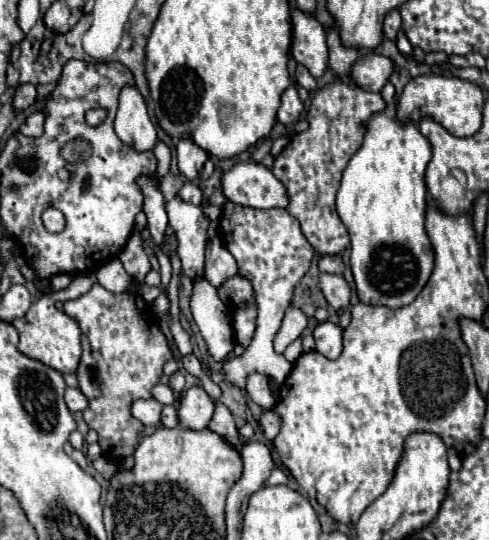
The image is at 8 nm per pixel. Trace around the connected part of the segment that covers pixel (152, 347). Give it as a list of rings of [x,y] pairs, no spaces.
[[[94,284],[88,294],[64,302],[64,312],[80,324],[84,334],[81,338],[82,360],[78,366],[80,390],[90,398],[90,404],[84,410],[84,420],[88,428],[98,432],[98,444],[106,458],[120,460],[122,456],[130,456],[138,444],[138,434],[144,428],[136,418],[132,418],[130,406],[138,398],[150,398],[150,388],[158,382],[164,362],[172,358],[172,350],[168,348],[166,336],[160,330],[158,318],[152,312],[152,308],[146,310],[146,302],[140,294],[136,292],[114,294],[102,288],[100,284]]]

